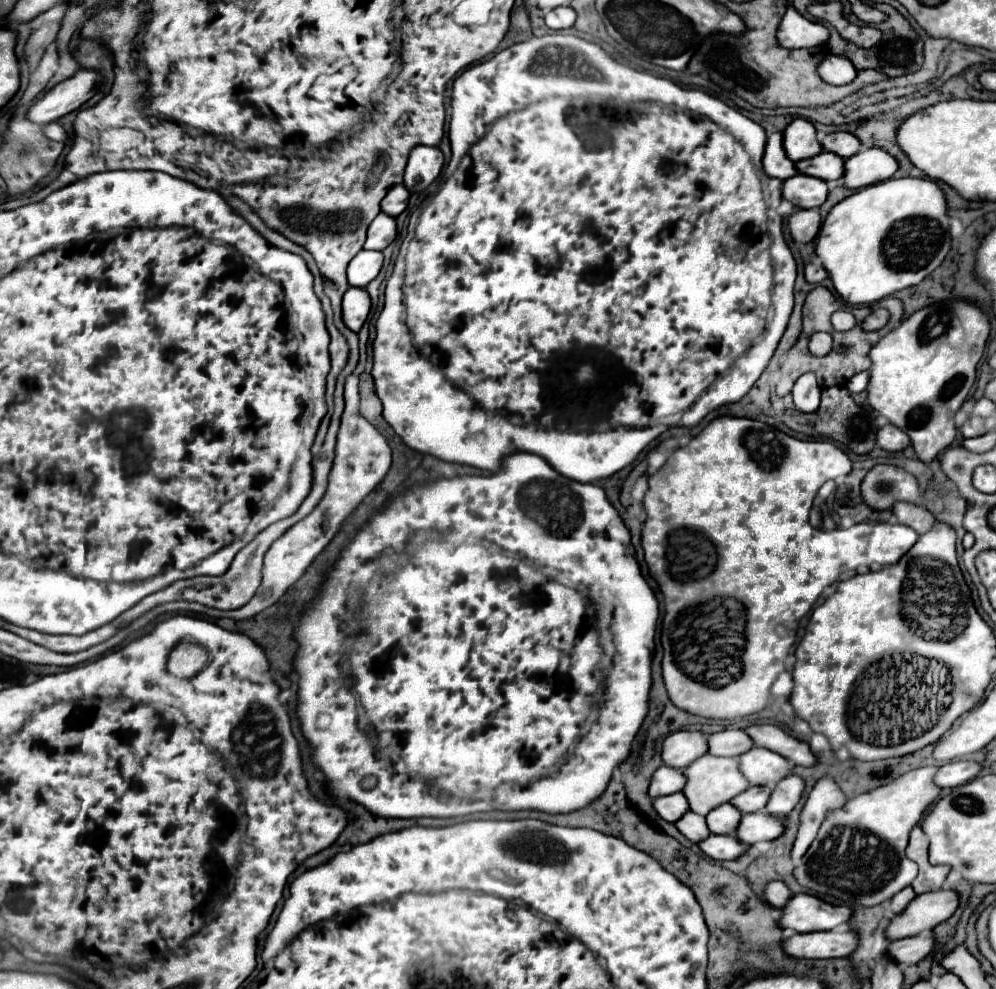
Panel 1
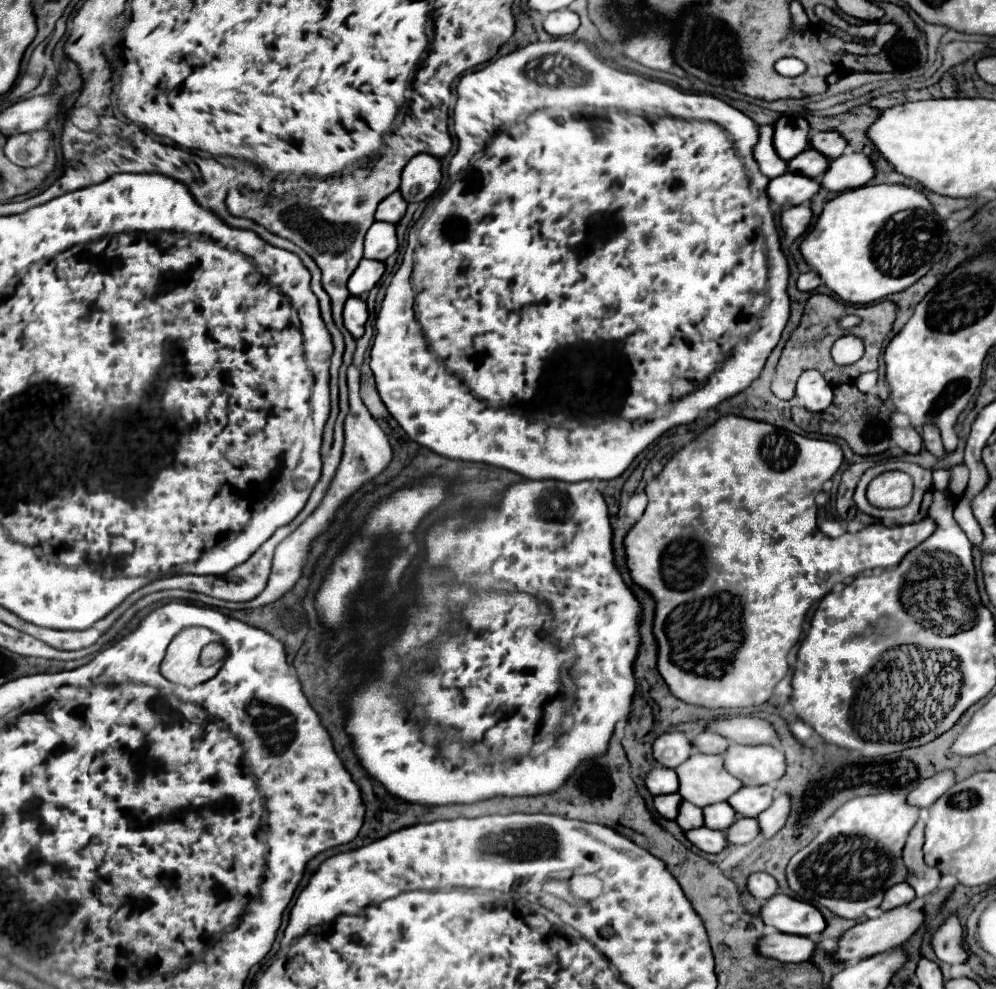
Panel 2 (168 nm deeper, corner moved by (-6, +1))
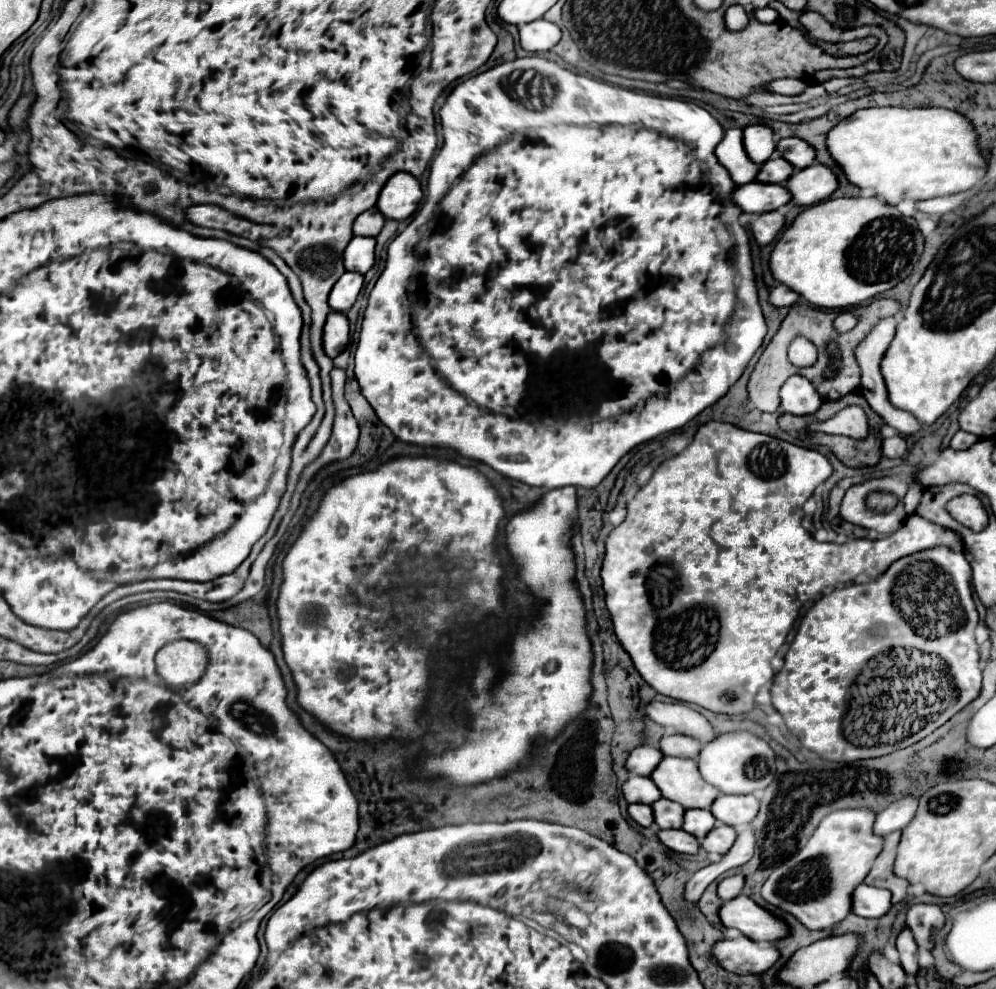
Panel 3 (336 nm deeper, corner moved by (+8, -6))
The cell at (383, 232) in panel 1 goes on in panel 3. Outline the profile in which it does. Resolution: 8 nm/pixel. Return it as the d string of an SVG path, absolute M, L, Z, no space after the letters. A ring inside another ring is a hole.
M354 236L344 250L344 268L348 272L366 274L374 264L374 246L376 238Z

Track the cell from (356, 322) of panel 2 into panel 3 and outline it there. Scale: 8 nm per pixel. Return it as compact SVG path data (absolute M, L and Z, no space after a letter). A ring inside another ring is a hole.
M330 312L324 324L324 334L322 334L322 348L330 358L336 358L350 340L350 326L346 314Z

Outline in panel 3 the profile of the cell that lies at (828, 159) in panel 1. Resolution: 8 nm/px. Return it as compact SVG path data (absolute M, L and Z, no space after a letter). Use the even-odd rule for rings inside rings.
M770 158L764 164L760 164L760 170L754 180L764 184L782 184L792 172L794 168L784 158Z

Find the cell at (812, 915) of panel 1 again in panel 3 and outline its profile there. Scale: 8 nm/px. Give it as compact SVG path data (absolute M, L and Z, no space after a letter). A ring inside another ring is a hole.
M738 894L736 898L724 902L718 910L718 916L726 928L736 928L750 940L776 942L788 932L786 924L780 918L760 908L744 894Z

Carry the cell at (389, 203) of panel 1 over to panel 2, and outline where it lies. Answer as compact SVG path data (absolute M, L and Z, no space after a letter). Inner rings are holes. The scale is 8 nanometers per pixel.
M394 191L392 195L388 195L380 205L378 205L378 211L376 211L376 221L388 221L388 223L398 223L404 213L406 213L406 207L408 203L404 201L402 193L400 191Z

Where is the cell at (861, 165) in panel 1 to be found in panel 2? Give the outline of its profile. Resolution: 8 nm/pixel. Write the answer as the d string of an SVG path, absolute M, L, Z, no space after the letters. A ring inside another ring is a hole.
M846 151L842 157L834 159L828 167L828 173L820 177L822 187L830 191L850 191L866 185L870 179L874 179L876 169L864 153L854 153Z

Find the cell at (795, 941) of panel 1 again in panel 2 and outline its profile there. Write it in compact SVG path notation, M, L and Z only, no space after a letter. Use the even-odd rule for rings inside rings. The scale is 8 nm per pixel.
M772 931L764 939L760 939L758 951L760 955L778 959L782 963L802 963L810 961L810 957L814 955L816 939Z

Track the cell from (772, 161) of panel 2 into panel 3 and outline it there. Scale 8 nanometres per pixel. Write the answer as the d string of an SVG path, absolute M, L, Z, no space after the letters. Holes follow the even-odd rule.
M730 128L724 132L724 138L714 150L718 162L728 170L734 184L746 184L754 180L754 174L758 172L758 166L746 158L746 152L742 150L742 132L738 128Z

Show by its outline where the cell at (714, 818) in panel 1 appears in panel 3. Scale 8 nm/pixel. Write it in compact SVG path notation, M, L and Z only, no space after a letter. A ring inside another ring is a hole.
M686 810L684 812L682 830L686 830L688 834L694 834L698 840L704 838L714 826L716 826L716 818L710 814L710 810Z

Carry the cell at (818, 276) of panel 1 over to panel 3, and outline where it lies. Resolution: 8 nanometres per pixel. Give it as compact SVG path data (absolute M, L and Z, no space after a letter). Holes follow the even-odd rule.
M776 286L770 296L768 296L768 302L774 306L774 308L790 308L794 306L798 300L798 294L794 294L792 290L786 290L784 286Z

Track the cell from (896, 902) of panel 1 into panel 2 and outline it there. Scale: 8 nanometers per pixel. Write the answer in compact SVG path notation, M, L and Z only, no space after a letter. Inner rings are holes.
M900 883L900 885L888 889L888 895L884 895L884 903L880 905L880 909L882 909L882 911L888 911L888 909L894 909L894 907L906 905L906 903L910 903L914 897L916 897L916 893L912 891L912 887L910 887L908 883Z

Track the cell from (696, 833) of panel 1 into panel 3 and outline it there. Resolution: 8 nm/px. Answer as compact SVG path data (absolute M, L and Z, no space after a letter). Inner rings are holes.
M660 798L652 804L654 810L654 822L664 828L680 828L684 818L684 808L678 802L672 802L668 798Z

